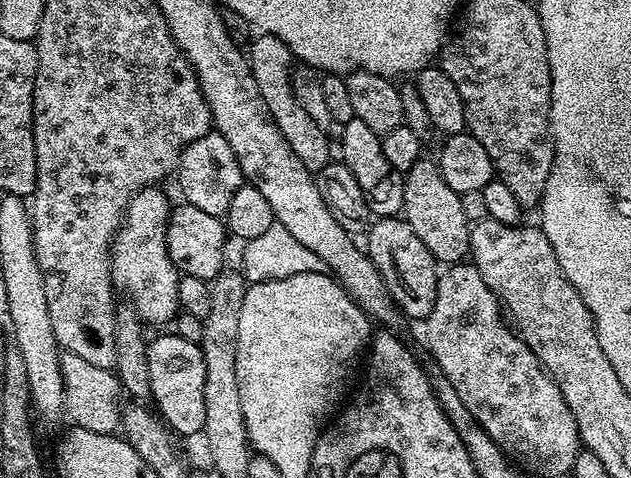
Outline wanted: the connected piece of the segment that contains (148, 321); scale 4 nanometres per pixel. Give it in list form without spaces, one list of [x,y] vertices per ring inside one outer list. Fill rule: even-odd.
[[[154,186],[139,190],[125,208],[119,230],[109,249],[109,269],[113,287],[132,304],[137,317],[146,325],[165,324],[178,315],[179,282],[181,276],[167,254],[167,226],[171,203],[165,197],[164,187]]]

